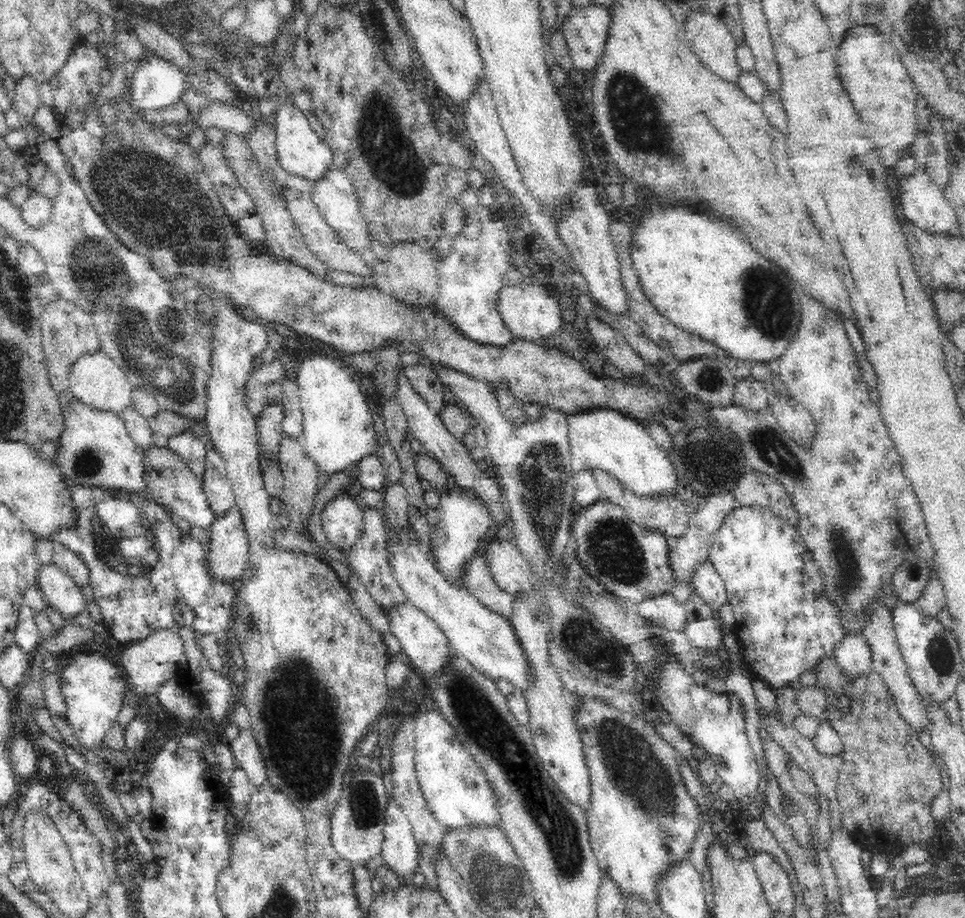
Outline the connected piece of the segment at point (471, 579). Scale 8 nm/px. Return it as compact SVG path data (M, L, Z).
M482 556L474 557L467 566L465 587L486 608L500 614L506 621L514 618L516 596L499 587L489 562Z

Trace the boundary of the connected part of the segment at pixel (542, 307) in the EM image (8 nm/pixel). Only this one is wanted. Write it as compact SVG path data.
M505 281L500 286L496 298L496 309L514 340L531 341L538 340L538 338L548 338L548 336L556 334L562 324L560 306L550 296L550 292L542 286L524 284L523 281L520 284L509 284Z

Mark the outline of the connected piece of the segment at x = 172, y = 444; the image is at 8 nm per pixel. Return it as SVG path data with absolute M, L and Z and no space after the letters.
M192 432L171 436L167 441L166 448L185 462L194 477L202 478L205 472L206 445Z

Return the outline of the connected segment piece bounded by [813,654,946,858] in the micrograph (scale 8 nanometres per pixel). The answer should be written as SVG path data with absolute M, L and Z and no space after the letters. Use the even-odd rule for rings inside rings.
M832 654L821 658L813 670L817 675L816 684L825 688L831 699L829 711L832 720L828 722L843 740L845 767L839 772L835 791L844 827L856 836L864 850L880 852L887 857L894 858L913 844L918 844L922 848L932 848L936 833L944 827L932 816L932 802L946 786L942 782L938 764L934 763L932 755L918 739L919 731L899 716L893 692L882 677L872 670L866 676L857 677L856 680L848 677L842 672ZM840 696L850 698L851 705L848 712L843 712L838 707L835 698Z

